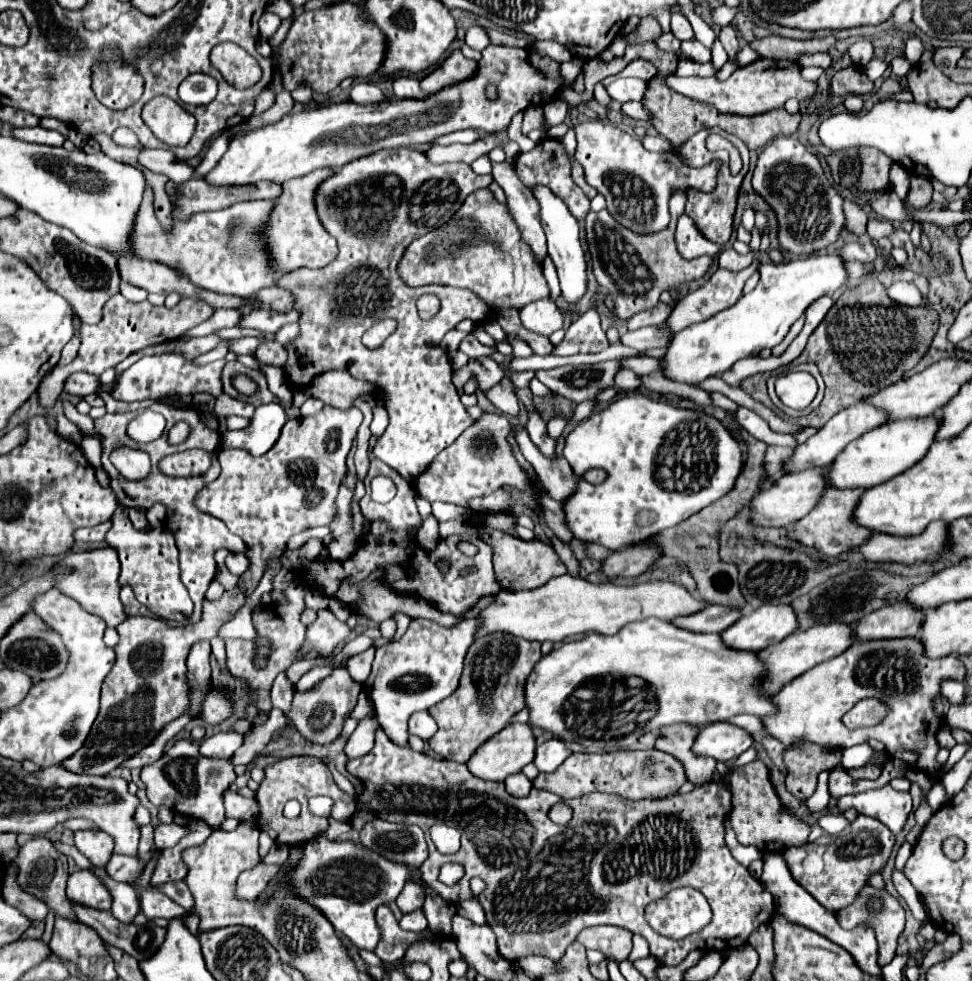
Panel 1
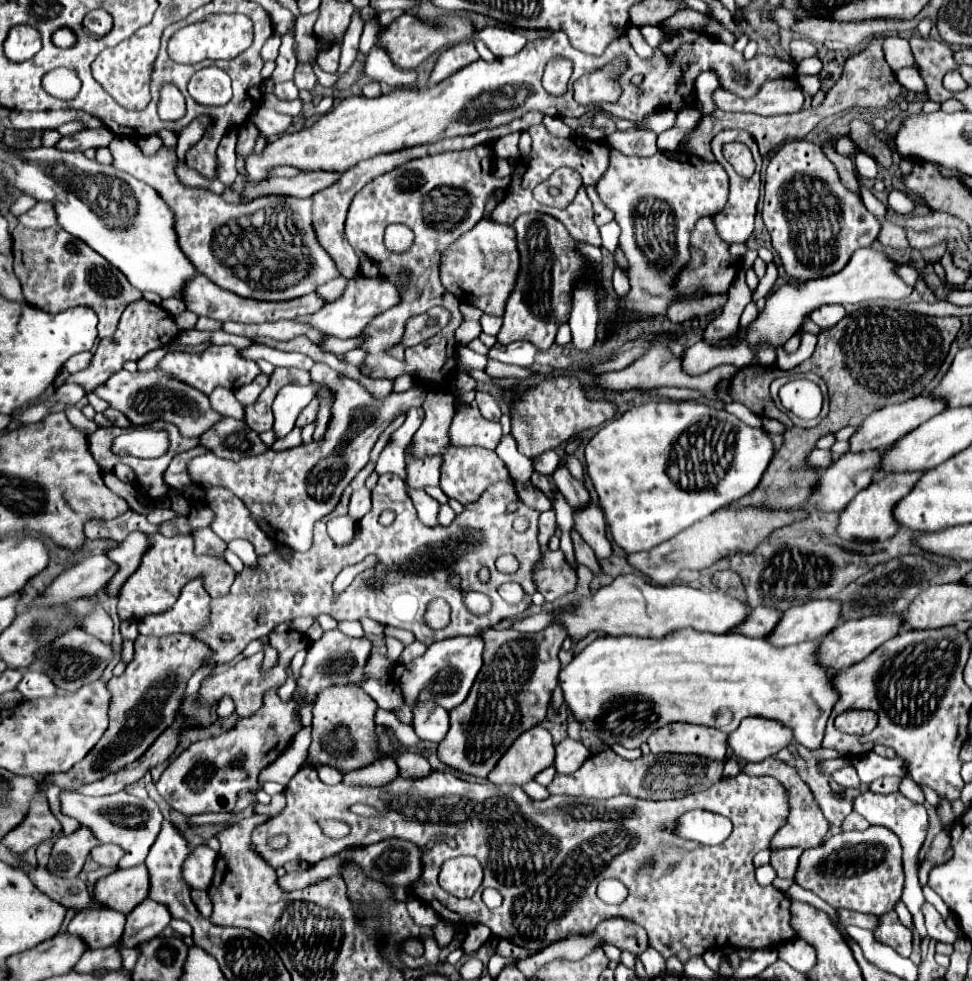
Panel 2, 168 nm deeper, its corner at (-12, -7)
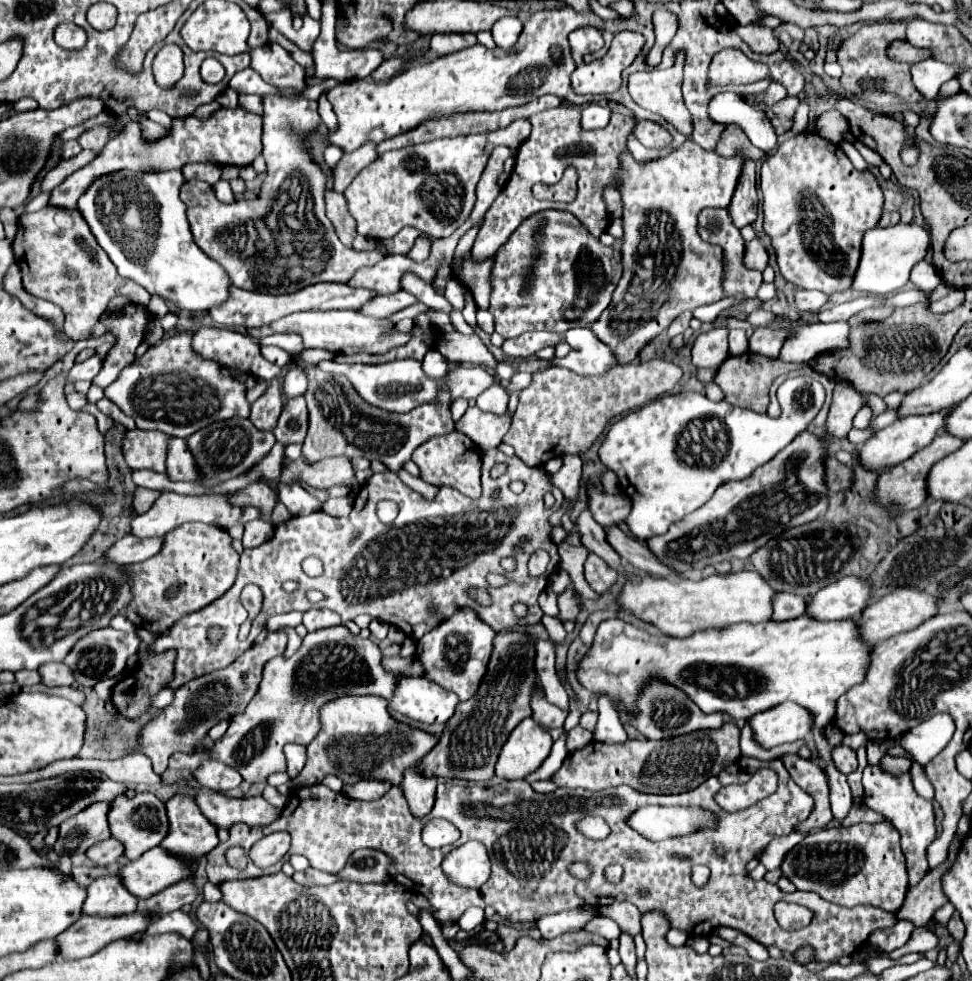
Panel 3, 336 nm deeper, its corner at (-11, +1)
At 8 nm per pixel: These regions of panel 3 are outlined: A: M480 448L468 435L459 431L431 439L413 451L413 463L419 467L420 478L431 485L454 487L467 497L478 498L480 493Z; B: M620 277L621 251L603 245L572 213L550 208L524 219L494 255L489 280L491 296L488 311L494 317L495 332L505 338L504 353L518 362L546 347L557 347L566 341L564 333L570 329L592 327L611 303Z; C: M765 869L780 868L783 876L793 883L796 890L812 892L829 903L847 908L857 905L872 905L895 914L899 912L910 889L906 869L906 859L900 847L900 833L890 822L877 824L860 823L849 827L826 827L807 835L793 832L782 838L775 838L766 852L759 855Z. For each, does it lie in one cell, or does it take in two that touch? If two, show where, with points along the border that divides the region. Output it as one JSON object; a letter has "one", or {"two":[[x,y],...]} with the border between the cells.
{"A":"one","B":{"two":[[563,334],[543,329],[523,332],[505,340]]},"C":{"two":[[804,835],[782,858],[779,864],[780,867]]}}

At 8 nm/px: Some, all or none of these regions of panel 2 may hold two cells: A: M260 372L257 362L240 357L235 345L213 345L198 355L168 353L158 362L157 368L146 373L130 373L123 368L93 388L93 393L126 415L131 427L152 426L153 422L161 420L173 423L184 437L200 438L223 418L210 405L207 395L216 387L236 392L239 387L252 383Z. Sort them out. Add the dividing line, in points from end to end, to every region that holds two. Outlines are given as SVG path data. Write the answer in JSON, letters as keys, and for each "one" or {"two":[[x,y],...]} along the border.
{"A":{"two":[[157,368],[176,381],[191,386],[206,395]]}}

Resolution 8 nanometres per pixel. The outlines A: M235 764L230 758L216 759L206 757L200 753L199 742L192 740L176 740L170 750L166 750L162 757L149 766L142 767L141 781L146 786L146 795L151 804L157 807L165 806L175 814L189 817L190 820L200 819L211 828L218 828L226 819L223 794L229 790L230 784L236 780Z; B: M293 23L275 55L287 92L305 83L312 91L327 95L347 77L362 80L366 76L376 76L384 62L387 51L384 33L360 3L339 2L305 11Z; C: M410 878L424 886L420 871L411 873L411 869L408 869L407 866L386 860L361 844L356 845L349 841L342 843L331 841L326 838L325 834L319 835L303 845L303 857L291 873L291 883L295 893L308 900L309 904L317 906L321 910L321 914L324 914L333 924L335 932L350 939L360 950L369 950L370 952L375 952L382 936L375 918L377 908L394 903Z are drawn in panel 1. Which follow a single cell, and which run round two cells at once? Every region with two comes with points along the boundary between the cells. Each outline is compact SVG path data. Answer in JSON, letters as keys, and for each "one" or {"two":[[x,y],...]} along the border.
{"A":"one","B":"one","C":"one"}

